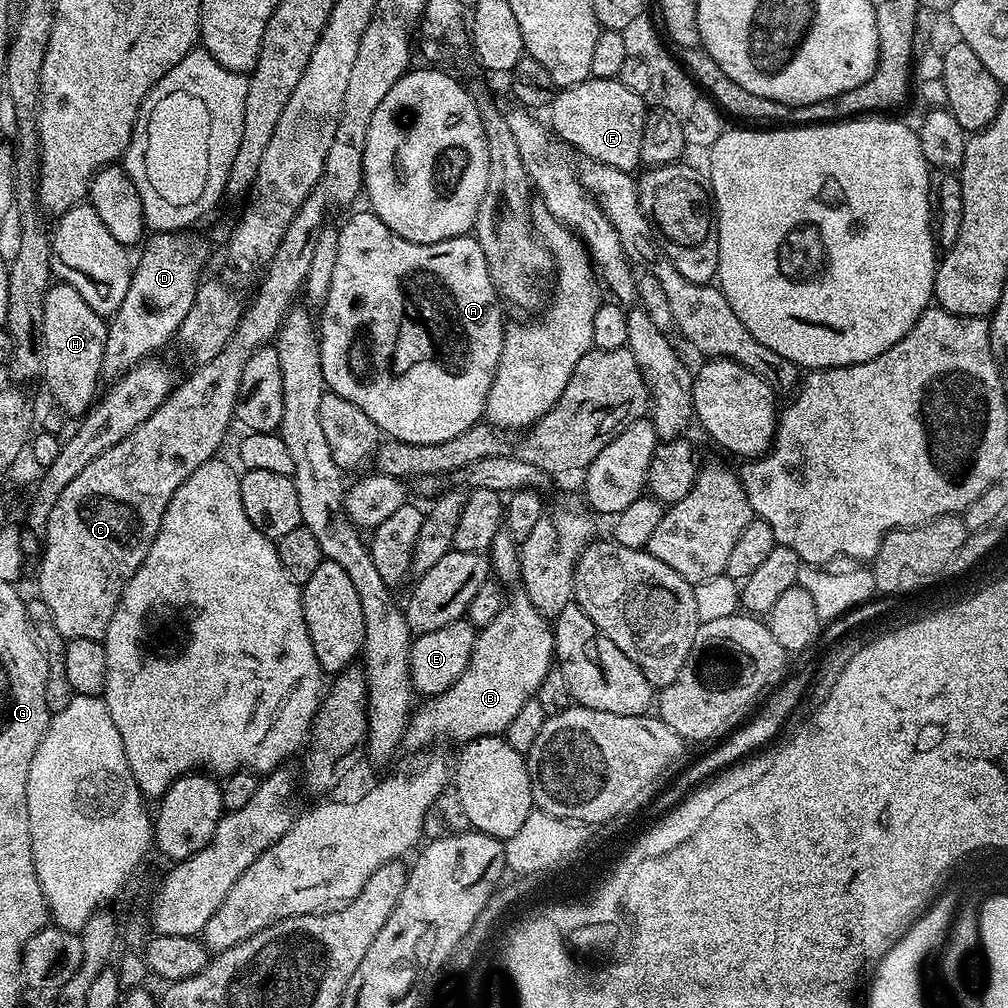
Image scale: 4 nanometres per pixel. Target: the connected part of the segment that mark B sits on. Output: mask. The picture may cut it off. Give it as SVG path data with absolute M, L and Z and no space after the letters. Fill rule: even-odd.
M516 586L513 592L509 591L506 600L503 610L485 628L479 629L472 657L458 682L454 682L454 686L447 688L442 695L425 699L424 705L421 708L419 705L413 711L402 737L405 745L408 743L412 748L420 748L416 750L424 750L431 740L467 742L477 740L480 736L499 736L507 733L518 710L522 710L526 702L533 700L538 686L542 686L542 678L546 678L548 671L554 667L556 637L550 627L549 617L536 609L522 586Z

